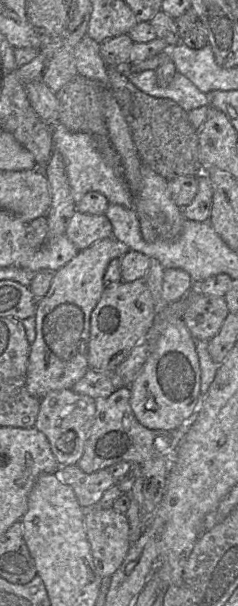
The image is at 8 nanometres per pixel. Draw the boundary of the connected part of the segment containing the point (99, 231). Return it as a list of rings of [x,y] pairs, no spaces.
[[[76,211],[64,235],[81,251],[99,240],[112,237],[112,224],[105,214],[91,215]]]

